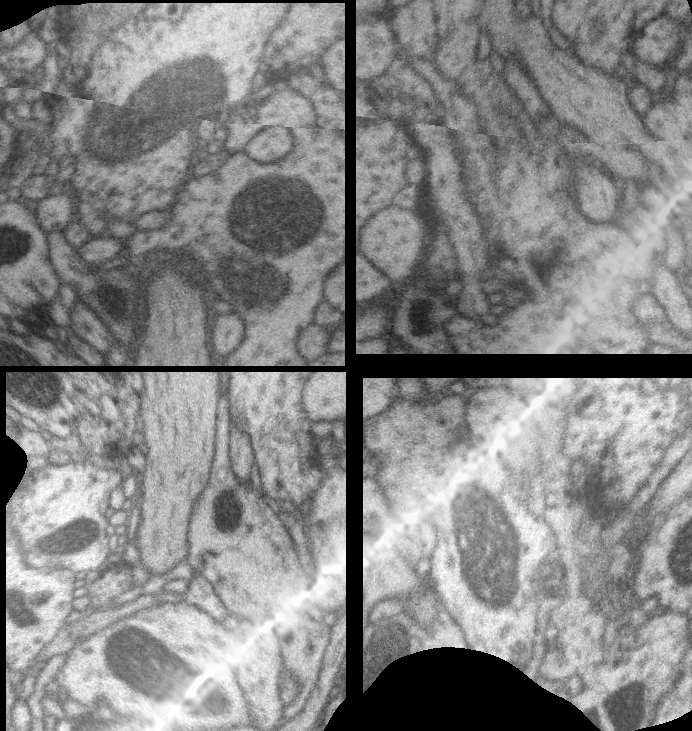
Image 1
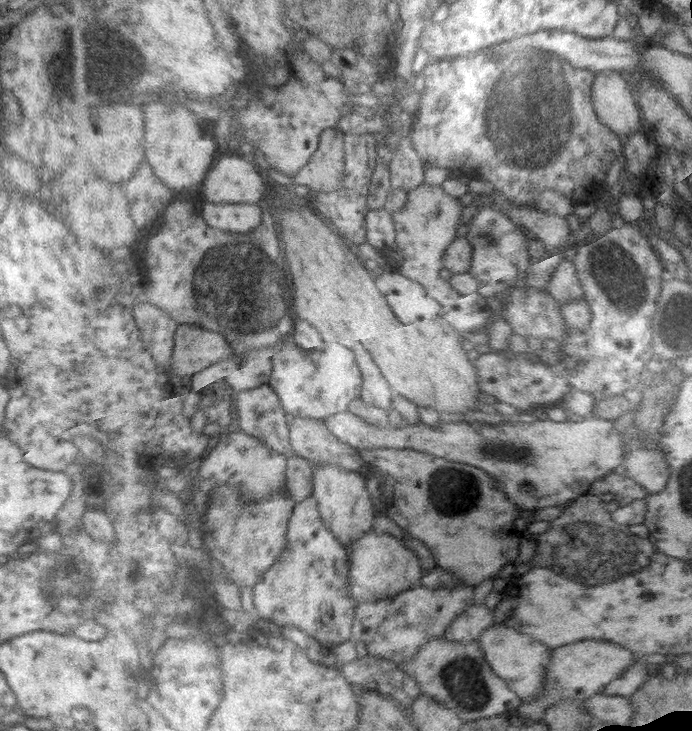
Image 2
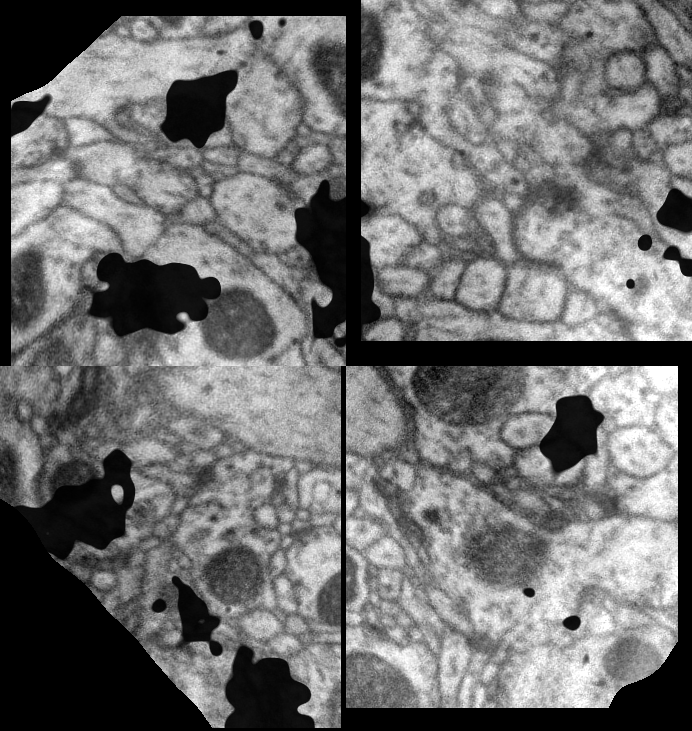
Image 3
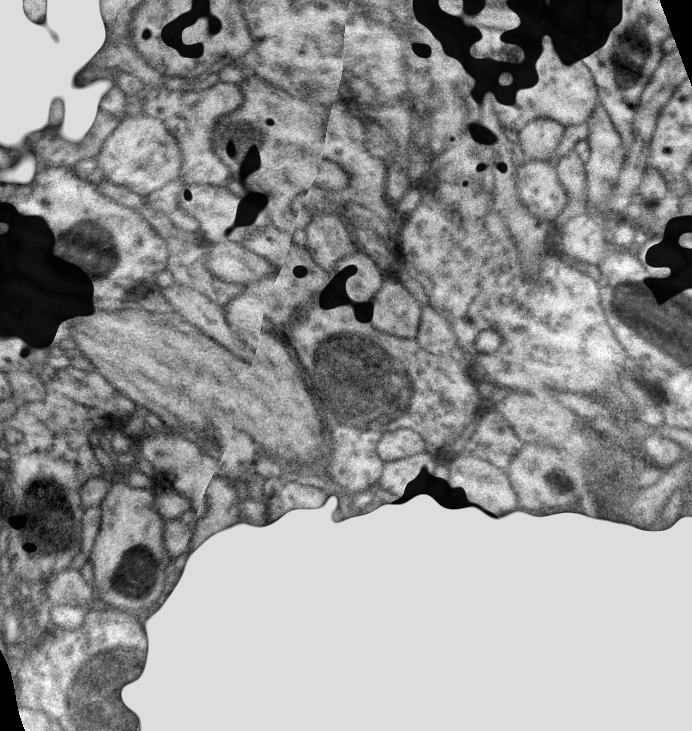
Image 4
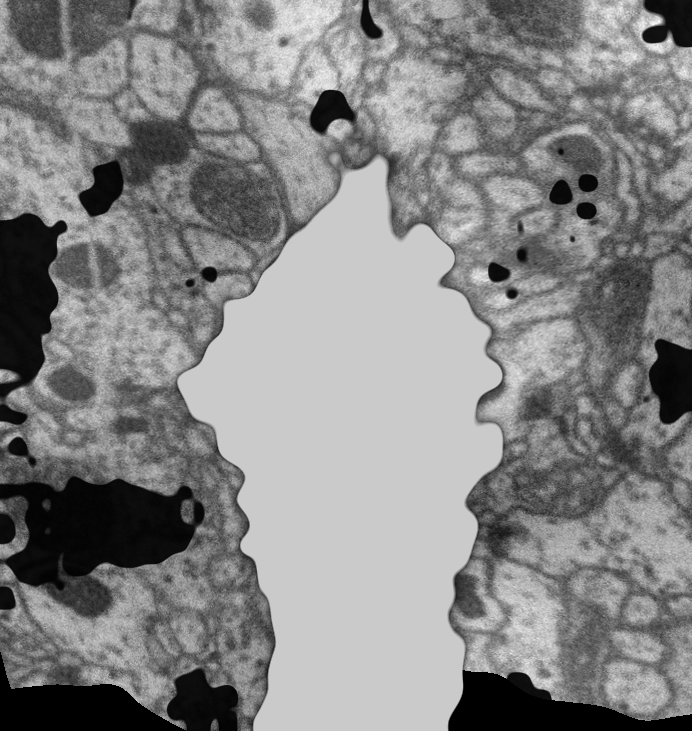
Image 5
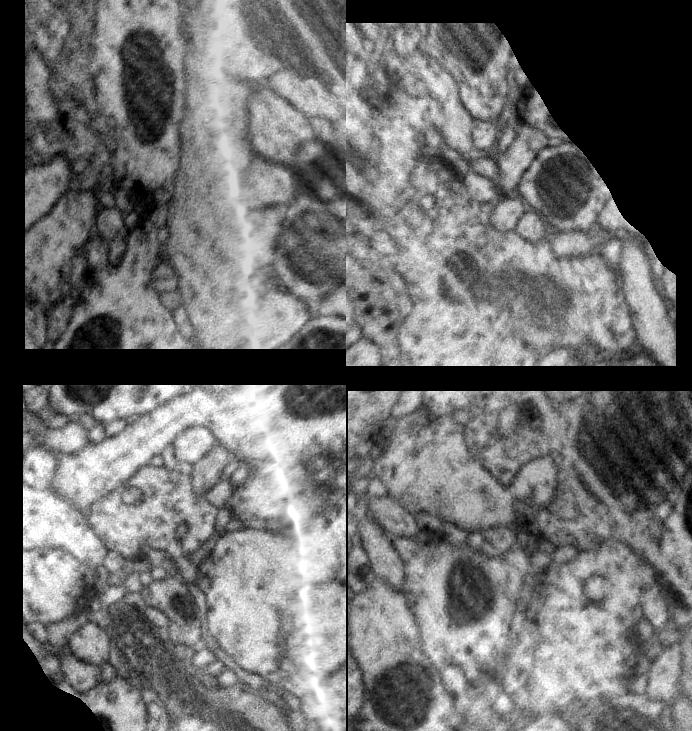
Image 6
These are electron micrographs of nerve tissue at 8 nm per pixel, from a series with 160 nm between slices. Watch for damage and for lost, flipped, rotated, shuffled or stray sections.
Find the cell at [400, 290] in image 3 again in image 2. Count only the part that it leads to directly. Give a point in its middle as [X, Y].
[543, 464]

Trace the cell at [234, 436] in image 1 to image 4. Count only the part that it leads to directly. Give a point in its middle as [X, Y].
[195, 309]

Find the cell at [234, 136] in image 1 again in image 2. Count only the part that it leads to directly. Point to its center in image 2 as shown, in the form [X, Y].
[232, 180]

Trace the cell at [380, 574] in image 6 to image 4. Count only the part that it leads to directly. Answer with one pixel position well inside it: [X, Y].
[274, 247]

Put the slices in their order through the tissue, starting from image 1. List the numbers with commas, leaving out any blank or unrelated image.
1, 3, 4, 2, 5, 6

